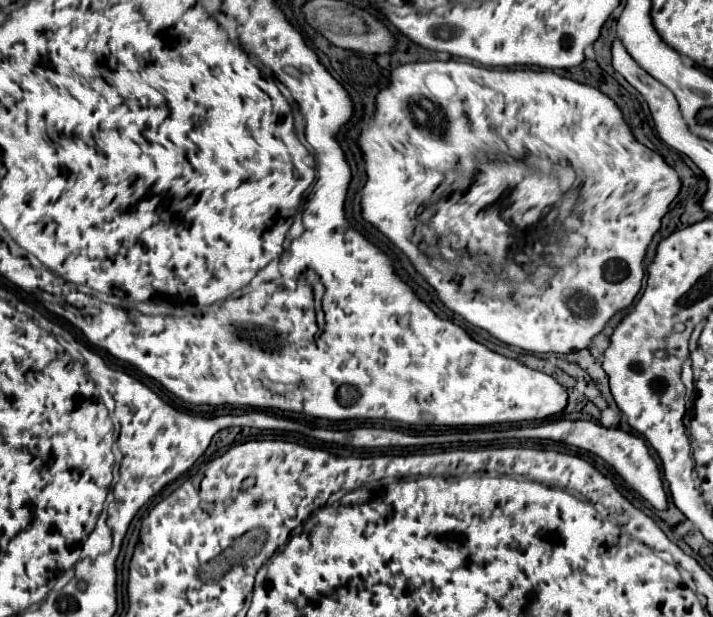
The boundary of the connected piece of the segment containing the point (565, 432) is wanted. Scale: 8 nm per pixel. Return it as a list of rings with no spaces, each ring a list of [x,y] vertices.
[[[559,419],[544,421],[538,425],[529,425],[521,429],[511,429],[503,437],[525,437],[525,439],[551,439],[551,441],[561,441],[579,449],[585,449],[597,457],[601,457],[607,465],[611,465],[617,475],[631,487],[635,489],[643,499],[647,499],[655,509],[667,509],[667,495],[663,491],[663,481],[661,473],[657,469],[657,463],[649,455],[649,449],[643,441],[643,437],[631,435],[621,429],[607,429],[595,421],[569,421],[569,419]]]

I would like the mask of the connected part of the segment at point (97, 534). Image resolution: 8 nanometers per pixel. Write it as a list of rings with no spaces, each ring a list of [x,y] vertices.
[[[100,516],[95,529],[91,532],[87,541],[81,545],[81,560],[85,558],[95,559],[100,553],[111,548],[111,530],[106,525],[106,517]]]

